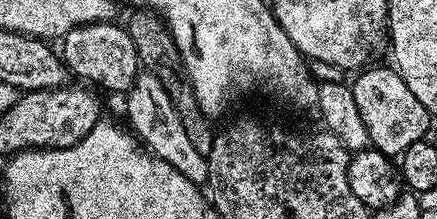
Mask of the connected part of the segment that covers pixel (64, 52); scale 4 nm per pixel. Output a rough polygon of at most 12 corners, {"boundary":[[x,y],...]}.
{"boundary":[[124,24],[73,25],[74,78],[125,95],[143,66]]}

